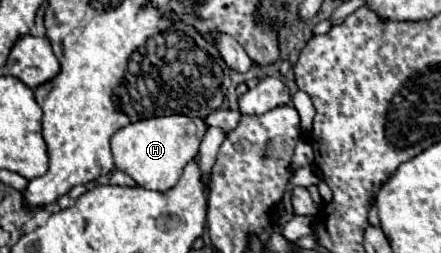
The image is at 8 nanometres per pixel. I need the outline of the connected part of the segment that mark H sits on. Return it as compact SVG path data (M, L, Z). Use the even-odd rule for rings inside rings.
M183 114L157 116L131 122L129 126L117 130L111 138L111 150L115 166L125 174L129 174L139 186L147 190L165 192L179 182L185 164L193 156L197 156L203 136L205 136L205 122L201 118L191 118Z

